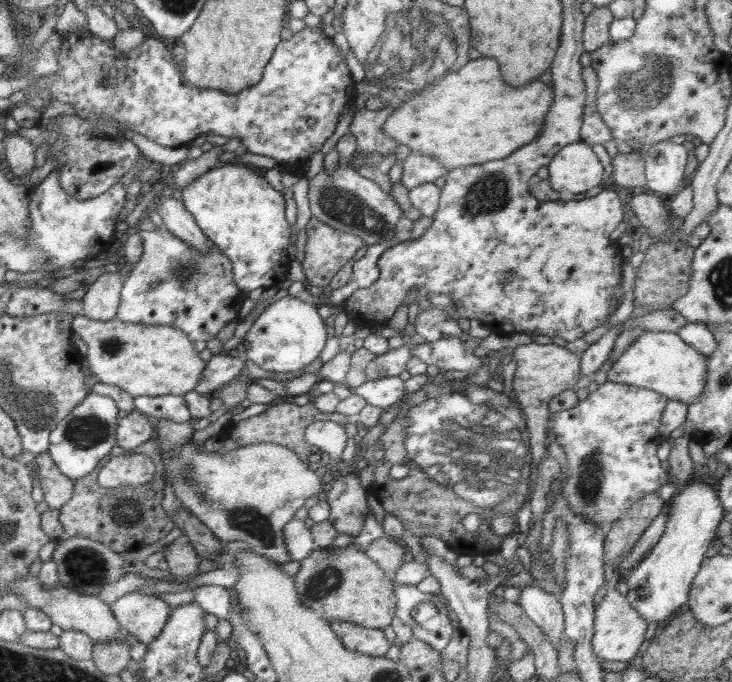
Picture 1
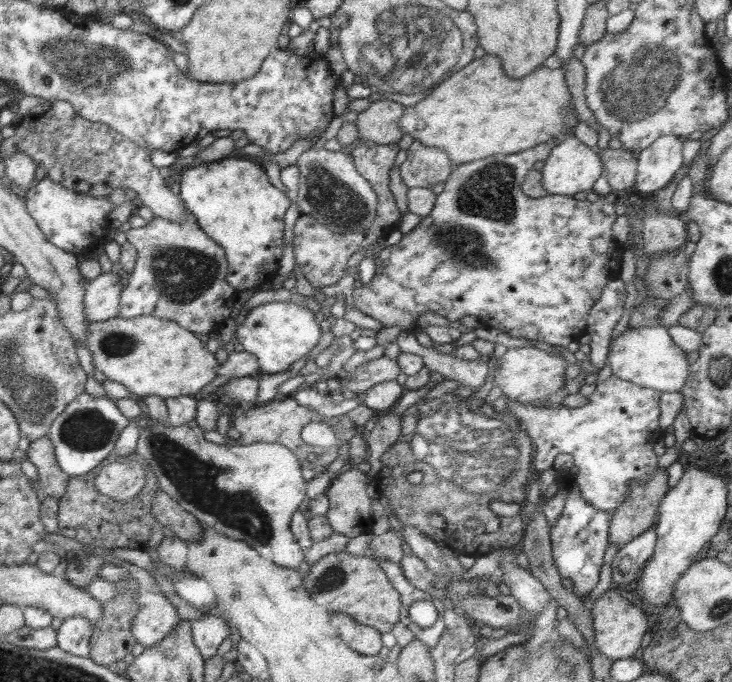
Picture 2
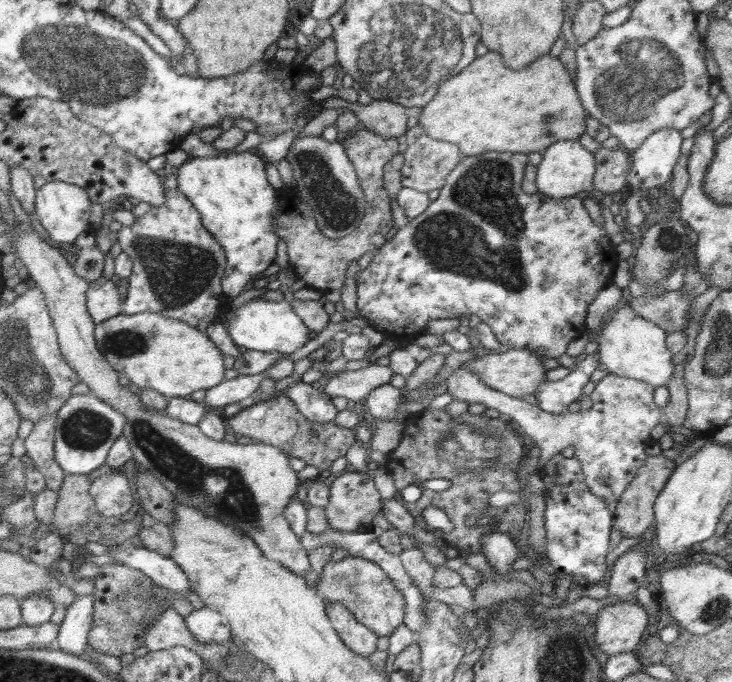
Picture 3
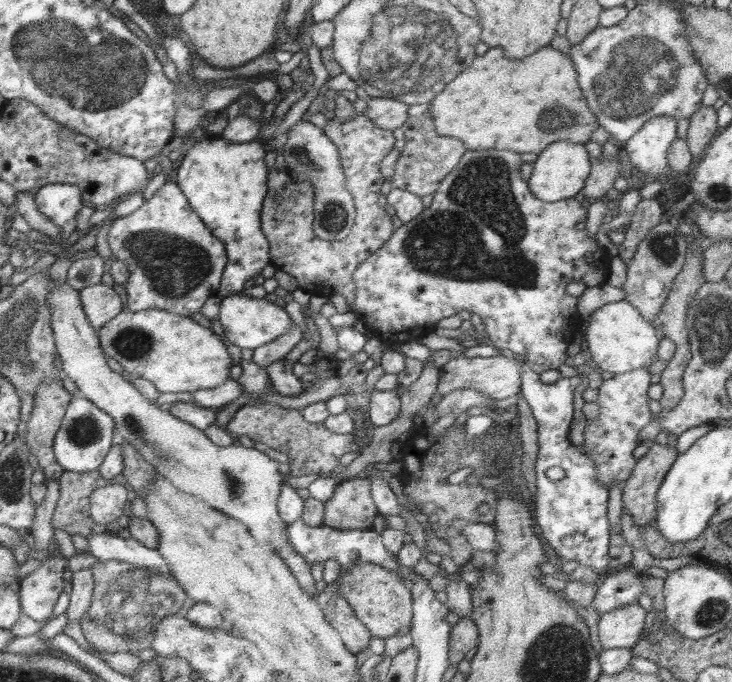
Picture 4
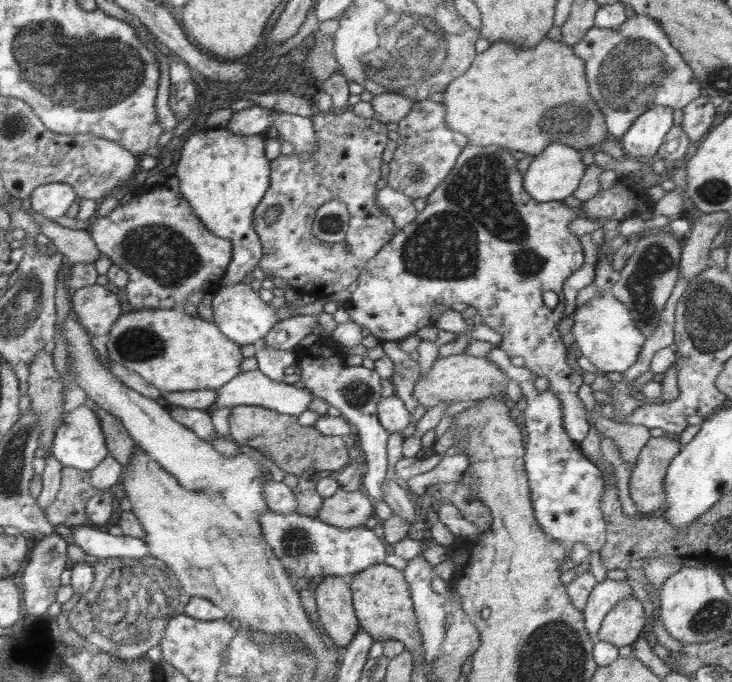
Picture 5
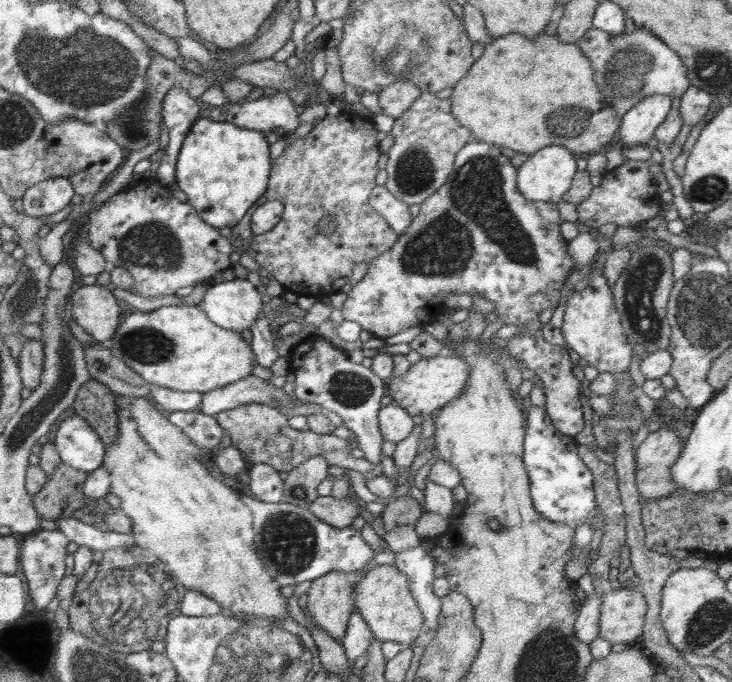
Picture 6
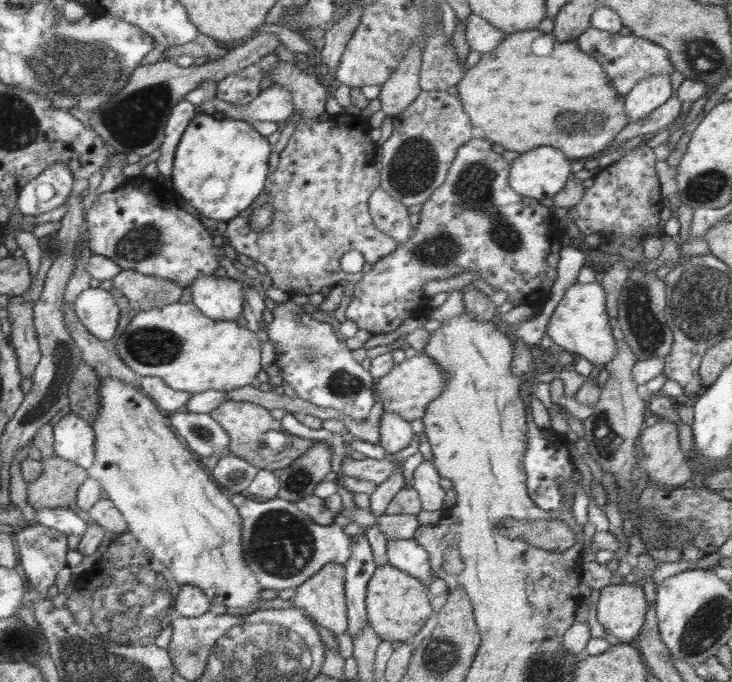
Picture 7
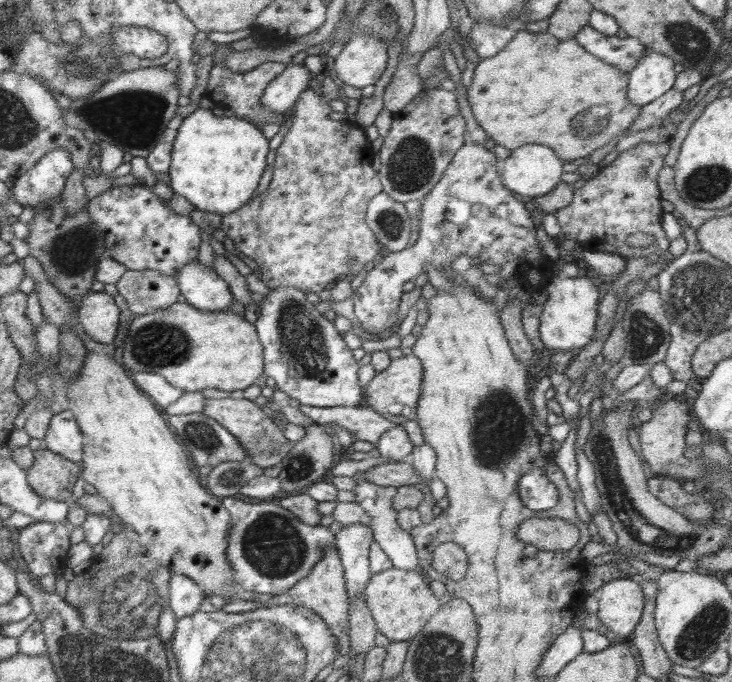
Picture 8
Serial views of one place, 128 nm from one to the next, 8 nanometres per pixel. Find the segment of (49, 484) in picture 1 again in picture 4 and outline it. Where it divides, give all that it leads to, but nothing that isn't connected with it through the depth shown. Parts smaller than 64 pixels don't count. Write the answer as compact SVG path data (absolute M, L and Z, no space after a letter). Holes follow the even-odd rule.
M59 379L58 382L52 382L52 380L44 380L40 386L38 386L38 392L36 392L36 398L34 398L34 409L32 410L32 416L27 422L28 431L25 433L25 444L29 449L30 454L36 456L39 463L39 469L46 475L46 480L58 482L60 476L65 472L62 466L55 460L53 452L53 443L60 429L65 411L68 404L72 401L74 395L68 393L64 384Z

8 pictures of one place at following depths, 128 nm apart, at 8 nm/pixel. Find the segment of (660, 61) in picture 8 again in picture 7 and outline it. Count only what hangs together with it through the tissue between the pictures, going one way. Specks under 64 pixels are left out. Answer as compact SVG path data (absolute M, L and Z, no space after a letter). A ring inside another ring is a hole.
M665 75L640 80L624 97L629 122L638 122L652 114L671 97L672 84Z

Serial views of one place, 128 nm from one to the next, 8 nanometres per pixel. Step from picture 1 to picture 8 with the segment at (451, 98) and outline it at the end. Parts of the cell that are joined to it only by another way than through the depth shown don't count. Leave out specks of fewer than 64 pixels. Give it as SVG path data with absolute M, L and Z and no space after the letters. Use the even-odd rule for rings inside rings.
M522 28L498 54L478 62L467 100L478 124L496 144L508 150L516 150L524 144L544 144L556 150L558 158L573 161L624 134L640 115L641 107L634 106L627 96L628 78L625 72L588 54L574 37L560 41L548 32L532 33Z

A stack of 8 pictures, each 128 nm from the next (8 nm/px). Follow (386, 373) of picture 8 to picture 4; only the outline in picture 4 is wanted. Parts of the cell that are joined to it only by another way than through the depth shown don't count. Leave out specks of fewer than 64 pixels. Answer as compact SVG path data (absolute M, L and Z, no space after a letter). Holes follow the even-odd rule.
M458 354L451 357L444 366L439 368L439 388L436 390L444 396L453 390L474 387L494 400L502 400L521 394L521 373L525 368L526 361L520 363L520 359L510 359L503 354L488 358L466 358L466 356Z

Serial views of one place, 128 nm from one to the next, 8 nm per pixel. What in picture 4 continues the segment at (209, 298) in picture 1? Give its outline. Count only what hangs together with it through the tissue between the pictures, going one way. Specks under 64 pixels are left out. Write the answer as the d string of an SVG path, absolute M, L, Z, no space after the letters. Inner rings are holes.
M172 181L166 182L152 198L144 201L144 204L129 216L112 220L107 242L112 254L124 261L130 271L125 282L128 293L125 310L130 312L160 309L192 318L200 312L204 303L218 292L227 263L225 244L216 238L198 214L191 210L186 195L177 183Z

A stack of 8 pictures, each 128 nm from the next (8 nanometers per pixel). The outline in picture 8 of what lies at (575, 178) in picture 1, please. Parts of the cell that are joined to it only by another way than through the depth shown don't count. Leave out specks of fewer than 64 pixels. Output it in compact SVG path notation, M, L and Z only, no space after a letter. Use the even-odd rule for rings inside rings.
M520 146L501 162L501 181L522 196L541 197L562 181L562 161L548 146Z

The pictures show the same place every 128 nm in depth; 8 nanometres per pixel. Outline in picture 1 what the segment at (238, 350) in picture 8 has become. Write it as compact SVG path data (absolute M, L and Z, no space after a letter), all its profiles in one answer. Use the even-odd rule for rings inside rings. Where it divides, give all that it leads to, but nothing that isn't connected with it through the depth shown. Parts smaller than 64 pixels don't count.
M80 314L73 318L72 330L88 346L85 359L90 372L99 382L116 386L133 398L186 394L198 385L206 365L192 340L172 326L134 324L117 318L97 321Z

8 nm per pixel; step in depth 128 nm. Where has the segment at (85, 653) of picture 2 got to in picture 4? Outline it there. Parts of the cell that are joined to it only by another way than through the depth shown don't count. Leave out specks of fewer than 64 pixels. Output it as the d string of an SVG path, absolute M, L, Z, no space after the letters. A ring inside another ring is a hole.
M91 569L80 570L72 574L72 591L66 616L69 622L80 622L86 610L90 610L94 579Z

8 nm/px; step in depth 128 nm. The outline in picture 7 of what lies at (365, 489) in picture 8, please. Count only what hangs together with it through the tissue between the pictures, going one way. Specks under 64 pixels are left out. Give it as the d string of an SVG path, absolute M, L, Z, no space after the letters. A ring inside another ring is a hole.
M393 538L387 540L387 565L392 565L402 572L415 576L429 588L433 572L427 551L413 538Z

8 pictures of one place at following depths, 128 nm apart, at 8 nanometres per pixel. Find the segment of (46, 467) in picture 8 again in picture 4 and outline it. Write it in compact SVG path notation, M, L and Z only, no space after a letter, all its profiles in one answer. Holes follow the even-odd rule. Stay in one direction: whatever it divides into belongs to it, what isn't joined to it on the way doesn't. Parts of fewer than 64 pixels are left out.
M99 470L91 471L90 473L72 473L65 471L57 484L59 487L59 500L52 516L52 526L55 529L63 530L67 533L80 534L88 537L92 534L108 534L118 536L122 530L128 530L128 522L130 520L118 520L113 524L100 524L90 517L90 501L89 497L94 490L108 485L110 482L106 481Z

